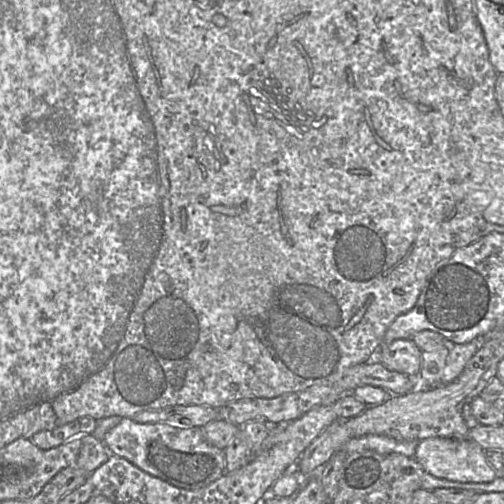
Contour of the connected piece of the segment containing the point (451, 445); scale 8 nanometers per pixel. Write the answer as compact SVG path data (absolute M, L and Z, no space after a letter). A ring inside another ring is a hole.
M431 437L419 442L414 458L421 464L426 473L437 478L456 482L491 482L498 476L485 458L485 450L475 441L467 439L453 439Z

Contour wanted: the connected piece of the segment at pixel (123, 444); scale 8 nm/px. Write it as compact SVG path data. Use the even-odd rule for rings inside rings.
M123 418L106 433L103 443L111 455L122 457L149 475L180 489L202 489L225 473L224 451L209 443L197 427L137 423Z

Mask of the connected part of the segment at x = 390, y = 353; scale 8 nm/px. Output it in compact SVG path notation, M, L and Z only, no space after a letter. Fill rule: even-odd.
M411 338L396 339L380 347L375 359L388 370L417 377L421 369L422 351Z

